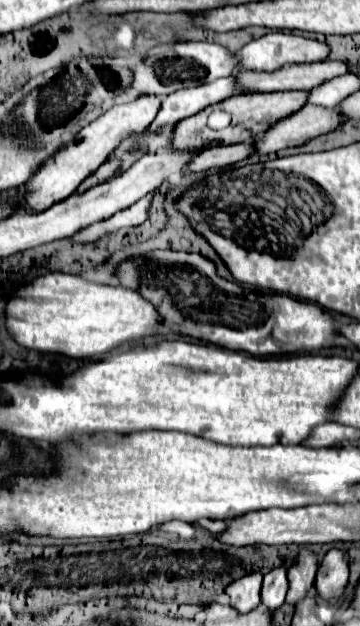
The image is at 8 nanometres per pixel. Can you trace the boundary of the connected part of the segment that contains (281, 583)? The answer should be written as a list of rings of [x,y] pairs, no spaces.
[[[273,568],[263,578],[263,590],[261,590],[261,602],[263,606],[277,610],[285,602],[287,594],[287,568]]]

